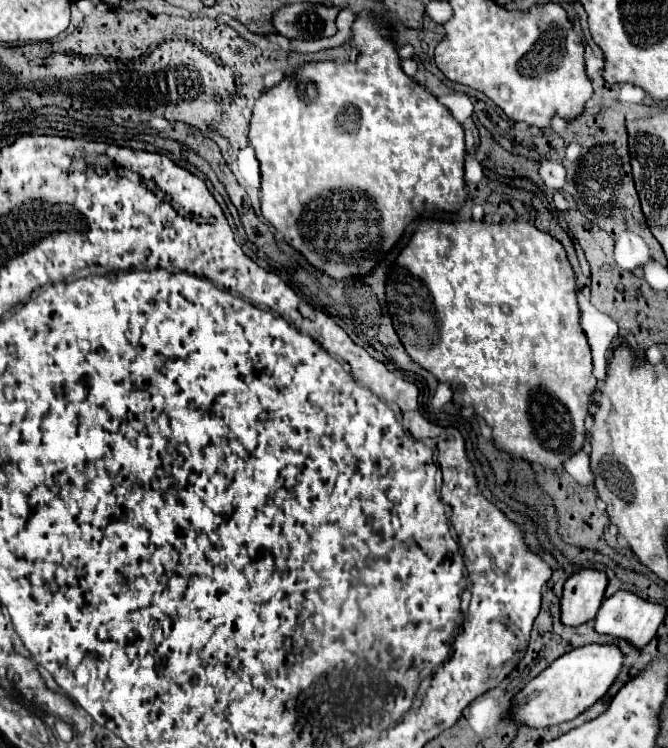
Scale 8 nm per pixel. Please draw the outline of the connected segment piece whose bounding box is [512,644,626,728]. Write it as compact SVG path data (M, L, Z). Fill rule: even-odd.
M586 644L560 656L514 698L512 718L532 728L554 726L576 718L608 692L624 666L624 658L624 652L616 644Z

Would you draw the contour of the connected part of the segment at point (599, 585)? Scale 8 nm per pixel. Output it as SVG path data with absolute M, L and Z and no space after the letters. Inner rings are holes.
M582 568L572 574L564 584L562 594L562 622L568 626L580 626L596 618L602 604L608 578L602 570Z

